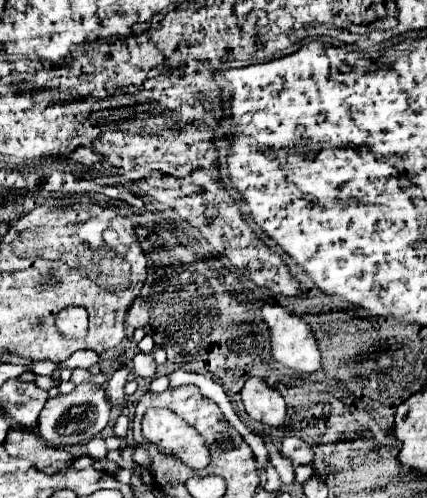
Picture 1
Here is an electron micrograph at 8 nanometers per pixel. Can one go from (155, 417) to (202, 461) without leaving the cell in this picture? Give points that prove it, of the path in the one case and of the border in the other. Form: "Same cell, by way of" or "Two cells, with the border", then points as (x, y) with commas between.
Same cell, by way of (186, 439)

